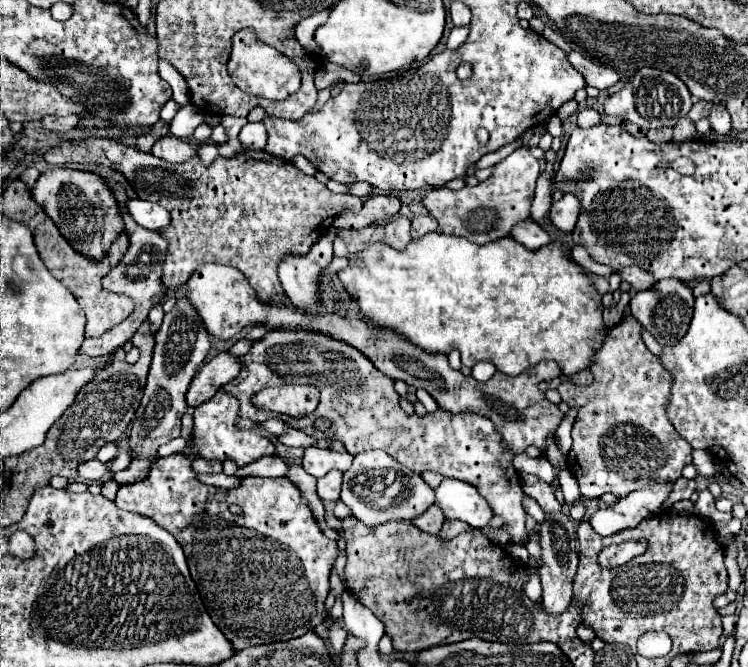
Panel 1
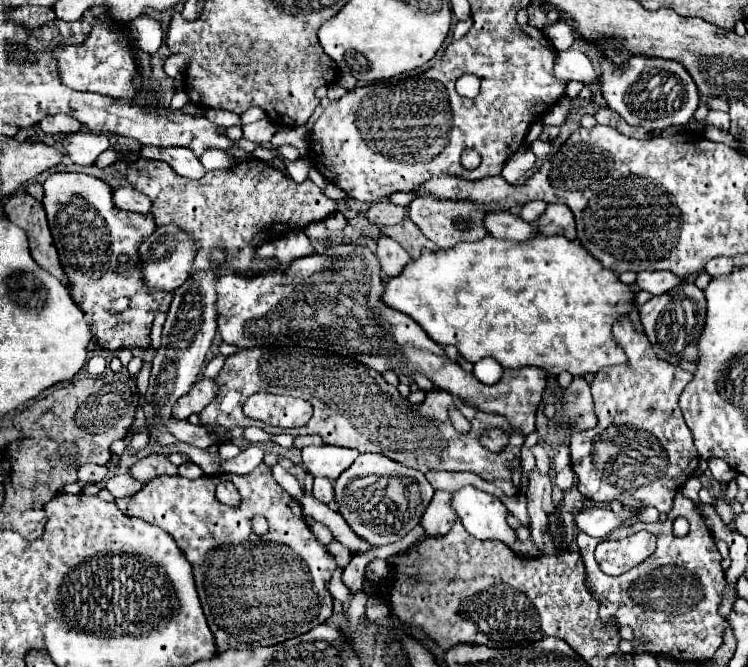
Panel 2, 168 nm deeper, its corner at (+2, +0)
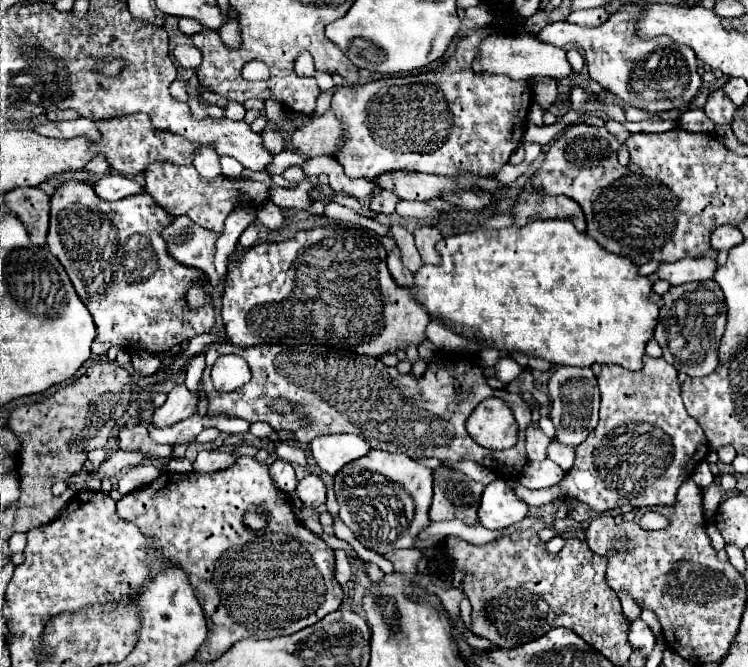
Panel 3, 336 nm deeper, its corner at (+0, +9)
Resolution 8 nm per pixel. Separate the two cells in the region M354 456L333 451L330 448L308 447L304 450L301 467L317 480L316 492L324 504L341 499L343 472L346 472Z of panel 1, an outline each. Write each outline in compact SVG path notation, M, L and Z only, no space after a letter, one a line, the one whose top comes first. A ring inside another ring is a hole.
M315 446L304 450L301 467L317 480L320 477L324 477L331 469L346 472L352 460L354 460L354 456L346 451L341 453L330 448L322 449Z
M331 469L329 473L326 473L324 477L317 479L316 492L318 498L323 501L324 504L333 504L341 499L341 485L343 483L343 471L337 469Z

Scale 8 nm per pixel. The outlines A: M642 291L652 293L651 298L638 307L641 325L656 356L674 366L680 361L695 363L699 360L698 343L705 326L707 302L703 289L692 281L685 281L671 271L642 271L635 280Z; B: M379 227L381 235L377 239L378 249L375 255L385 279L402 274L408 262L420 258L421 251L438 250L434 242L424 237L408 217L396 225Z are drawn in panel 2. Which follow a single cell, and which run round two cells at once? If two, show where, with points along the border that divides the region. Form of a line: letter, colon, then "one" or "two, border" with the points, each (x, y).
A: two, border (686, 281), (667, 292), (652, 296)
B: two, border (381, 235), (393, 238), (411, 259)

